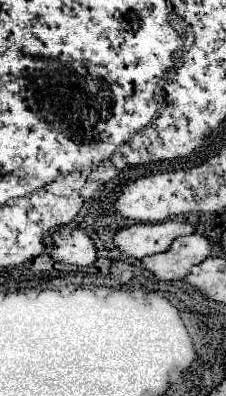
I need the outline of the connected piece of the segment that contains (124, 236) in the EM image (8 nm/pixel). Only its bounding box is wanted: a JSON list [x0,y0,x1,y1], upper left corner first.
[113,221,193,257]

